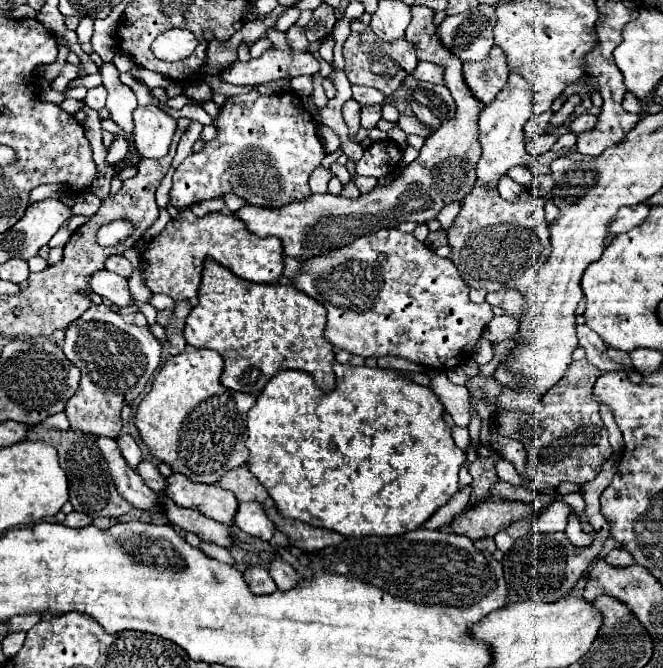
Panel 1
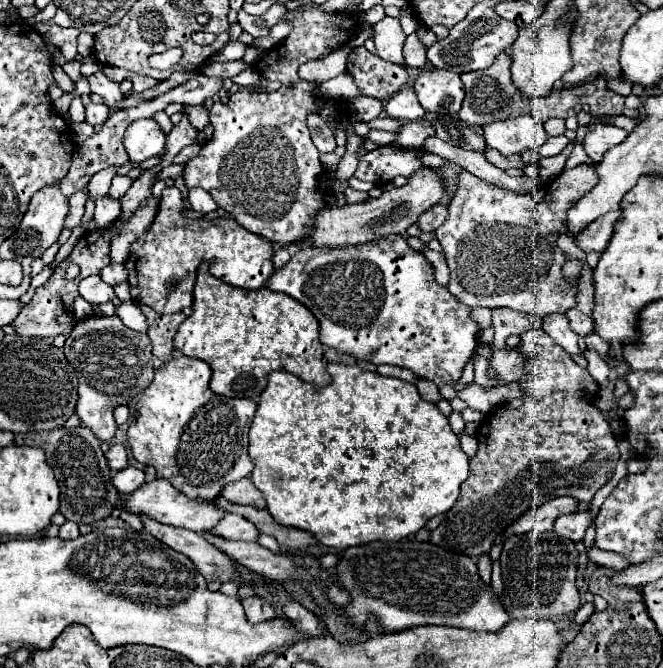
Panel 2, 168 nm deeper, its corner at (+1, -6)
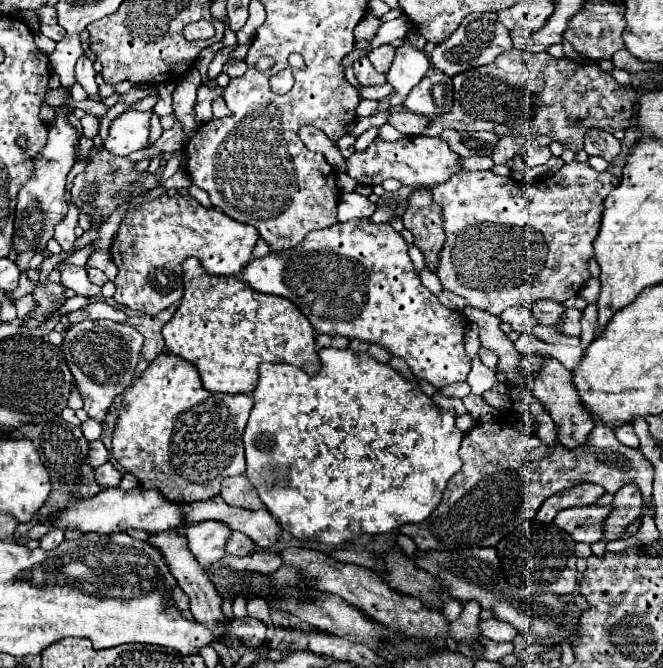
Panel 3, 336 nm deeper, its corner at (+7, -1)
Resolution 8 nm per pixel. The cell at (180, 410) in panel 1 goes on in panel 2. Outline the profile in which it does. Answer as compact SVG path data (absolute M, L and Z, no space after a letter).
M179 357L163 363L155 371L151 385L139 397L135 419L127 429L127 443L139 463L153 465L159 479L167 479L187 497L199 499L215 499L225 483L243 479L253 471L253 461L247 453L247 433L257 403L253 399L231 399L215 395L209 387L211 373L213 371L205 361L193 357Z

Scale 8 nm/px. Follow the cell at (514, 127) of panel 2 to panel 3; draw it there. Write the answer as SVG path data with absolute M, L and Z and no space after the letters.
M501 136L497 150L493 152L493 162L495 164L505 164L509 158L513 158L519 148L527 142L525 136Z

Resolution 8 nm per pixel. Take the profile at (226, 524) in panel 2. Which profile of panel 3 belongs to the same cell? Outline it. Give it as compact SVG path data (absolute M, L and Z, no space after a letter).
M199 522L193 526L187 526L187 540L189 550L197 558L197 562L207 568L209 564L223 558L223 546L229 538L231 530L221 522Z

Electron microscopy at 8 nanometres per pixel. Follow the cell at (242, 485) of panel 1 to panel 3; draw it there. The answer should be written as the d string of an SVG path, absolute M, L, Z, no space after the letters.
M245 476L225 478L221 482L221 498L229 506L239 506L247 510L263 508L263 502L257 498L257 490L253 490L253 484Z

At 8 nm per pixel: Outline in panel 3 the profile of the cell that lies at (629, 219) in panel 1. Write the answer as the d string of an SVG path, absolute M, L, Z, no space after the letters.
M583 162L565 164L553 176L537 182L517 182L497 176L491 170L461 170L453 174L449 182L431 188L435 202L443 208L447 234L437 268L443 288L495 316L511 306L531 306L543 298L563 304L567 298L577 296L590 277L587 264L593 258L593 240L601 226L604 200L618 184L615 174L597 172Z

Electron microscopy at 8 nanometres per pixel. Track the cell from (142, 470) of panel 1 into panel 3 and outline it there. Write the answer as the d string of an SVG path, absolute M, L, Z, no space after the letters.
M105 462L105 464L101 464L99 468L95 468L95 478L97 478L97 482L99 482L103 488L109 488L109 486L117 486L117 484L119 484L121 474L113 468L111 462Z

